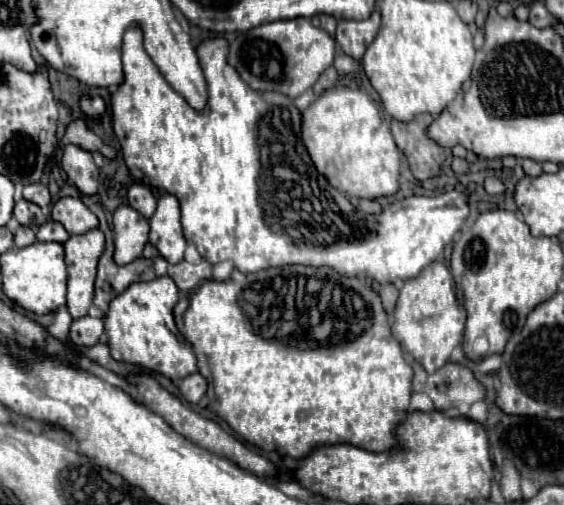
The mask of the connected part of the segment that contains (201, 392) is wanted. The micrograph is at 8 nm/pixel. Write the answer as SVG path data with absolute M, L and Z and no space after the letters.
M195 372L195 374L187 376L187 378L181 382L179 390L181 390L181 394L185 396L187 402L197 404L197 402L207 394L207 380L205 380L199 372Z

